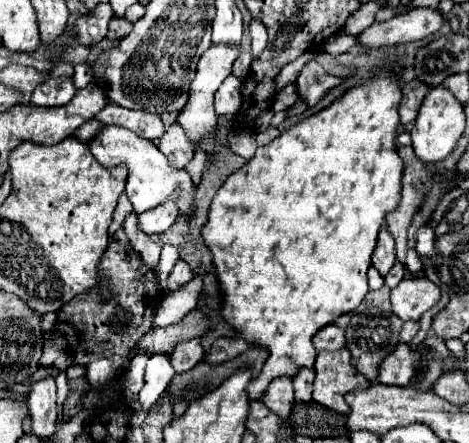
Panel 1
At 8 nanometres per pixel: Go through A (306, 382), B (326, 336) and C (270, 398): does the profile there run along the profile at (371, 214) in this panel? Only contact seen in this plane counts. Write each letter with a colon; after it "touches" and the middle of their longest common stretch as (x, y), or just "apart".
A: touches (300, 368)
B: touches (316, 332)
C: touches (272, 380)

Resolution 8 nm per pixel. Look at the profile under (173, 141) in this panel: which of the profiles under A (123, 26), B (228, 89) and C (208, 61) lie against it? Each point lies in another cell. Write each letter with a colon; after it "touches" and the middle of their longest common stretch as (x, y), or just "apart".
A: apart
B: apart
C: touches (186, 133)

